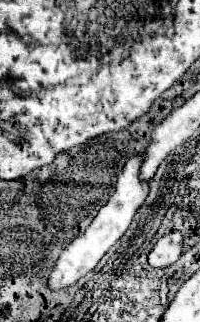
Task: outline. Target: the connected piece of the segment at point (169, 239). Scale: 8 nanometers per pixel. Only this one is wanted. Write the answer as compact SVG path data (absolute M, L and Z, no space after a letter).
M171 231L167 235L163 235L155 247L149 253L149 265L153 269L161 269L161 267L169 267L173 265L179 255L181 255L181 247L183 247L183 235L179 231Z

